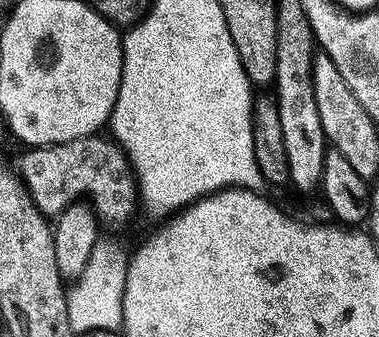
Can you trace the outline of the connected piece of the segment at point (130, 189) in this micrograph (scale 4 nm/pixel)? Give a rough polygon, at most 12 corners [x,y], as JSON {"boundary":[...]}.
{"boundary":[[102,134],[31,147],[16,168],[57,218],[85,198],[122,224],[140,204],[126,153]]}

